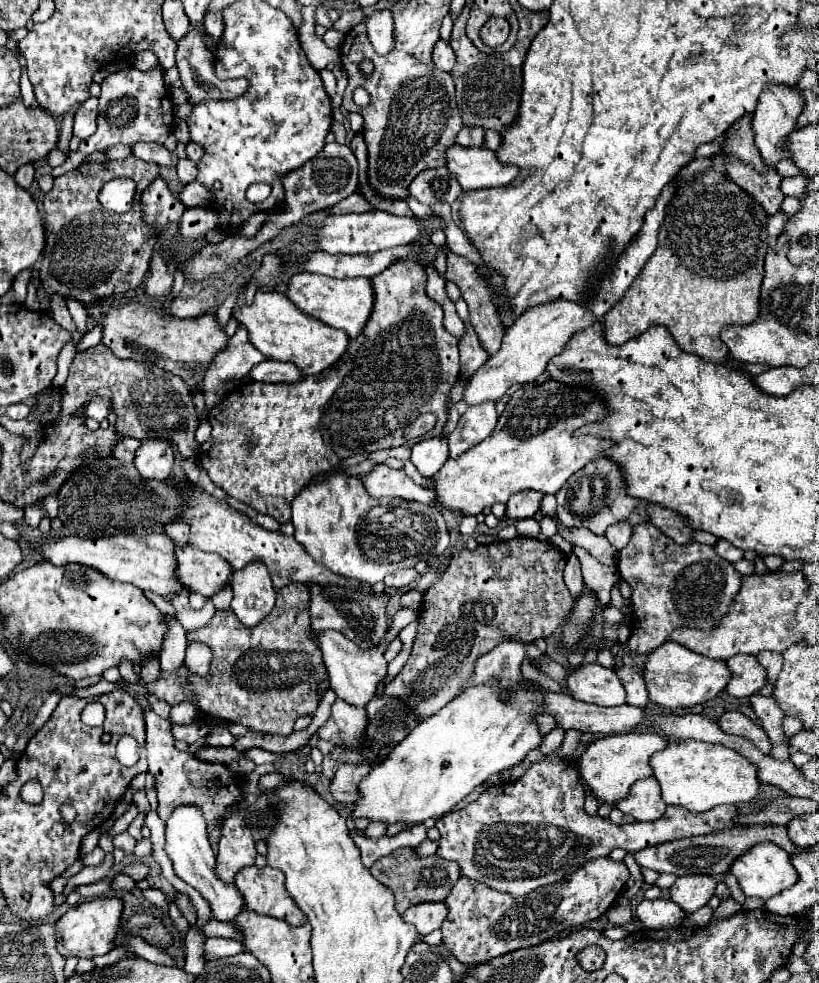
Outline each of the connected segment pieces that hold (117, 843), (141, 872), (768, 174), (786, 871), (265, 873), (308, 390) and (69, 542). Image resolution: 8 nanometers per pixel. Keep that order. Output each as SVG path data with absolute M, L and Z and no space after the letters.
M122 832L122 834L116 834L112 839L113 846L115 848L122 849L126 855L131 855L134 852L134 848L137 841L128 834L128 832Z
M134 862L134 864L126 866L126 874L128 874L134 882L140 882L140 880L146 878L146 874L148 874L148 866L144 866L144 864L140 864L140 862Z
M750 116L748 118L740 118L730 130L730 138L734 138L734 142L730 142L730 150L734 150L734 166L730 166L730 180L734 184L738 184L742 190L746 190L760 206L762 210L768 214L768 216L774 216L776 212L780 212L780 204L784 200L784 194L780 190L780 182L782 182L782 176L776 172L776 170L766 170L762 166L762 158L754 146L754 134L750 130Z
M762 842L754 850L746 852L742 858L738 858L732 864L730 874L736 876L740 890L744 892L746 898L762 898L762 900L768 900L774 894L780 894L782 890L792 888L798 882L798 872L794 866L790 866L790 856L786 854L786 850L782 850L770 842Z
M272 866L242 868L238 872L238 890L244 896L246 910L274 916L292 926L302 926L306 922L306 916L284 886L284 874Z
M398 260L396 264L392 264L390 268L386 268L386 272L378 274L372 278L374 284L374 292L376 292L376 306L374 306L374 314L370 316L370 322L366 324L366 330L360 338L350 342L350 350L346 352L346 358L342 362L338 362L338 366L334 366L322 380L318 380L318 376L306 376L302 382L296 384L264 384L264 382L248 382L242 384L240 388L232 390L230 394L226 394L220 404L216 408L210 410L210 424L212 424L212 434L210 438L200 446L198 452L198 460L204 466L204 470L208 472L210 480L220 486L228 496L242 500L244 504L252 504L252 508L260 514L268 514L274 520L278 520L280 524L290 522L290 502L294 500L294 496L312 482L314 476L318 474L326 474L330 470L334 470L344 458L360 454L360 452L376 452L382 448L392 448L392 446L410 446L416 440L404 440L404 428L408 424L412 424L420 414L424 412L434 412L438 416L438 422L434 426L432 432L426 434L426 438L436 438L442 436L442 428L448 422L448 394L452 390L452 386L458 382L460 376L460 358L458 358L458 340L446 332L446 328L442 326L442 306L432 300L426 294L426 270L416 262L416 260Z
M116 534L116 536L102 536L102 538L78 538L78 536L66 536L66 538L54 538L40 546L44 560L62 566L62 564L86 564L92 568L98 568L108 578L114 578L118 582L128 582L144 592L160 594L164 600L170 600L178 596L180 592L190 592L188 586L184 586L178 578L178 560L174 554L174 544L166 534L146 534L146 536L134 536L134 534Z

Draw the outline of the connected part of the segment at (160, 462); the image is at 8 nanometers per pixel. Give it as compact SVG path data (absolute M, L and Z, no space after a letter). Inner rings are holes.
M144 440L138 448L134 466L142 480L166 480L174 466L174 452L166 440Z

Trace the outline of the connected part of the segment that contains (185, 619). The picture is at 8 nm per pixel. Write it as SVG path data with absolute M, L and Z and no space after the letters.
M180 594L180 598L174 598L170 602L176 608L176 618L184 626L186 632L192 632L192 630L198 630L200 626L206 626L212 618L212 616L204 616L202 610L194 610L190 604L186 604L186 596L182 596L182 594Z

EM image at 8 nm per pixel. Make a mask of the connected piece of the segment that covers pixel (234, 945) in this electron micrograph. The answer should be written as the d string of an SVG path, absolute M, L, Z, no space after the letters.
M208 938L206 940L206 960L212 958L226 958L238 952L244 952L244 944L236 940L226 940L226 938Z

